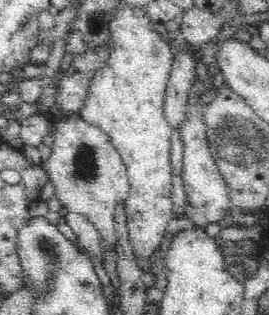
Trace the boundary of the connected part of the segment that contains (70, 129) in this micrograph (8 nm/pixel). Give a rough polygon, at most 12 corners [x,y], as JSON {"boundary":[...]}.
{"boundary":[[51,121],[48,190],[114,247],[128,182],[112,136]]}

